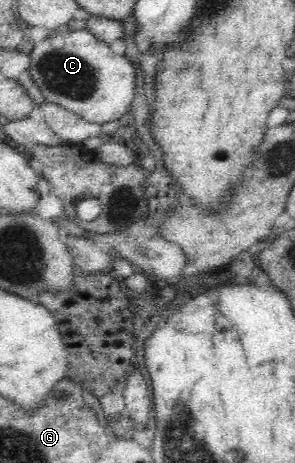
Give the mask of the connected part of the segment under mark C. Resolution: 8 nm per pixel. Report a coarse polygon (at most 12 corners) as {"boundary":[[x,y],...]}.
{"boundary":[[53,31],[28,72],[47,102],[120,120],[135,68],[89,31]]}

